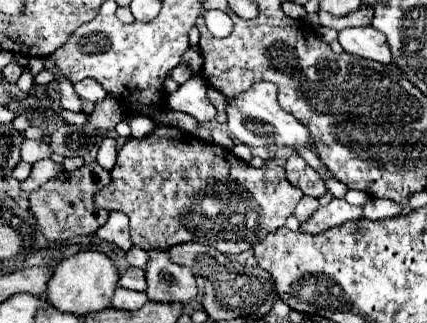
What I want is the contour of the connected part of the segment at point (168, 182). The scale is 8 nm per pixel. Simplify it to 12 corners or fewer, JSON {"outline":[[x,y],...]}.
{"outline":[[187,132],[123,144],[95,204],[143,250],[233,256],[303,192]]}

